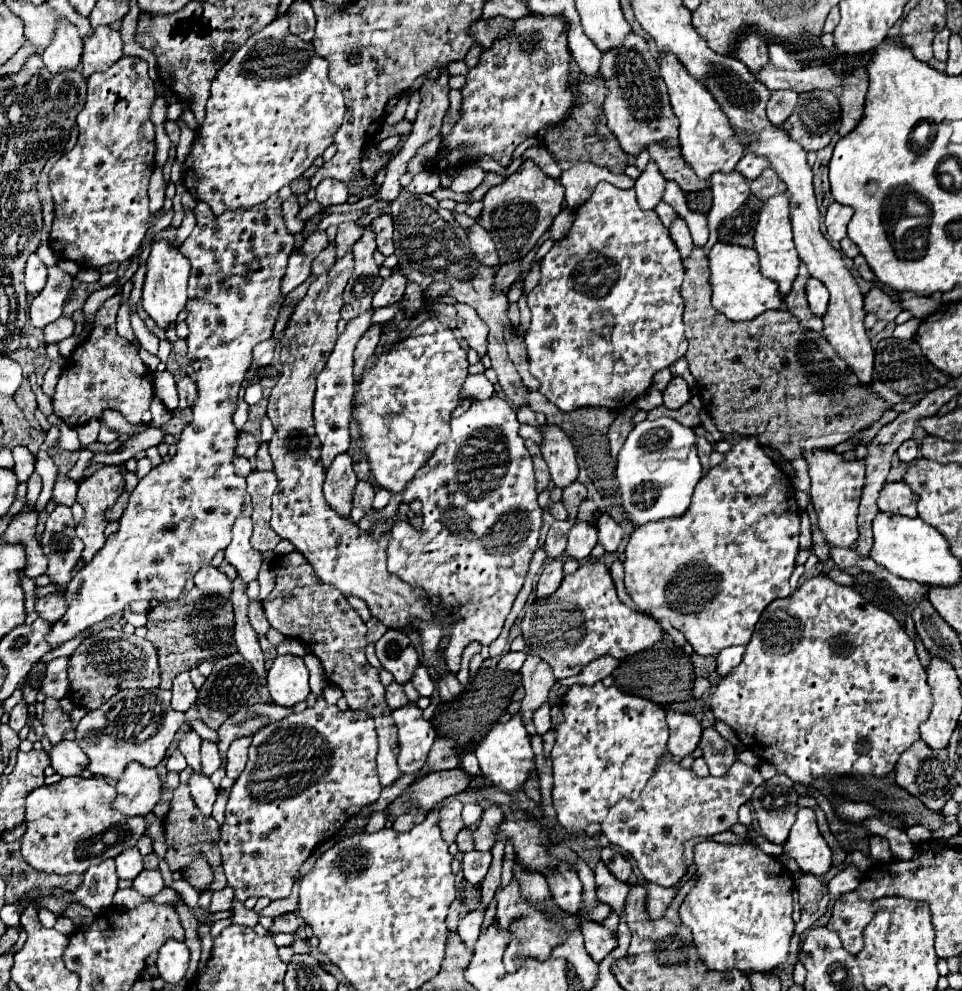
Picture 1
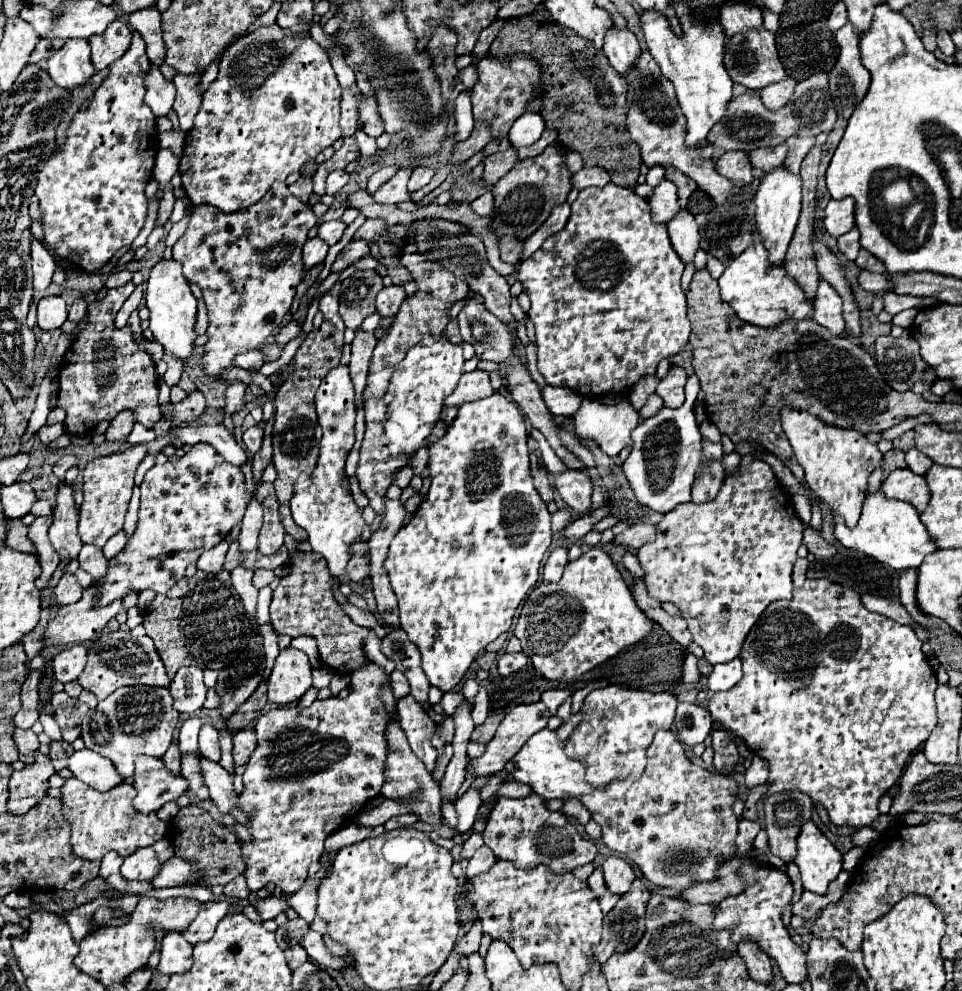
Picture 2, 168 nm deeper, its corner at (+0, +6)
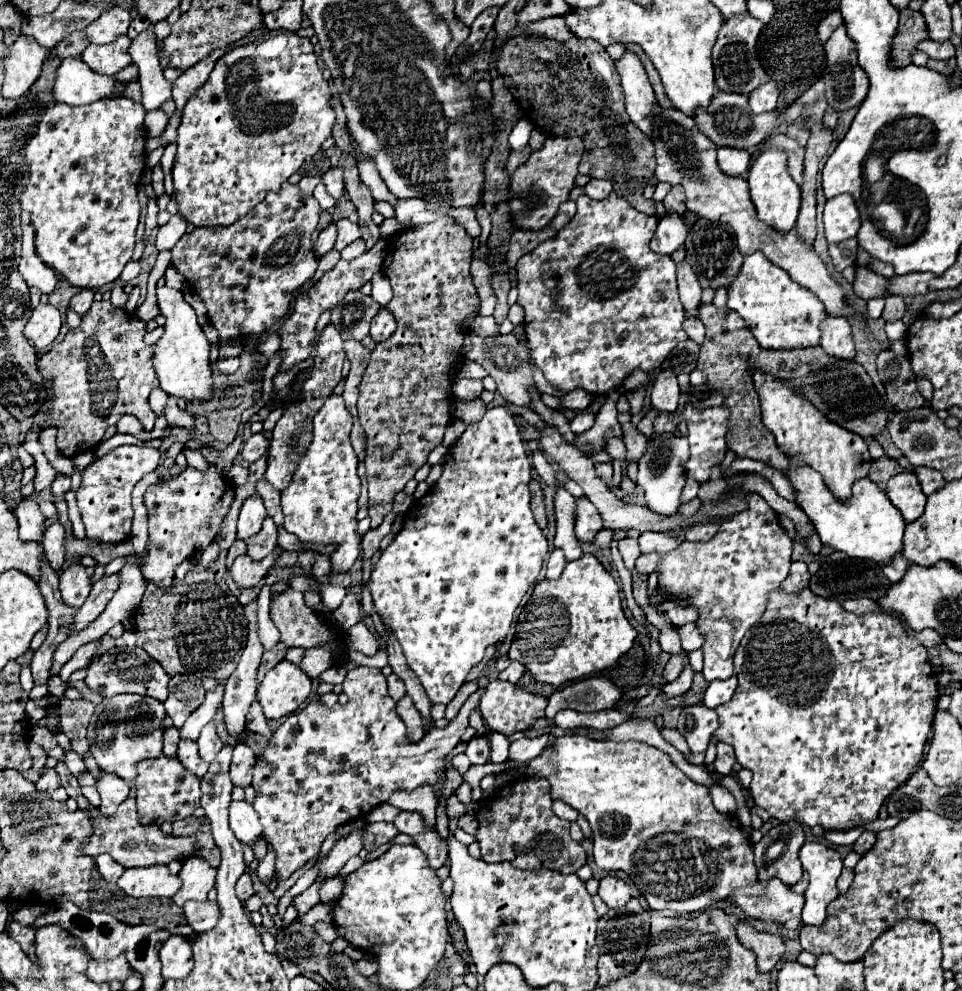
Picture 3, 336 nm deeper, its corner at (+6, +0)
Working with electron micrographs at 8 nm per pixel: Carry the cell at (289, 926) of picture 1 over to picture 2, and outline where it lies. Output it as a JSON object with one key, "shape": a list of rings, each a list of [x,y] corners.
{"shape":[[[295,918],[295,920],[287,920],[283,926],[279,926],[279,930],[275,932],[277,936],[277,944],[281,950],[287,950],[295,944],[301,942],[301,938],[307,934],[309,924],[303,918]]]}

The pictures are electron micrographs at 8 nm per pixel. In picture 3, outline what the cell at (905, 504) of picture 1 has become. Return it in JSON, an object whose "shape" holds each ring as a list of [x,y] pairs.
{"shape":[[[901,472],[887,482],[887,496],[895,508],[901,510],[905,522],[917,520],[923,510],[927,496],[921,492],[921,486],[913,472]]]}

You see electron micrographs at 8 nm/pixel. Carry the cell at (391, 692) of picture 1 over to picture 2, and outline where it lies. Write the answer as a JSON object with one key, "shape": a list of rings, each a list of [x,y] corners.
{"shape":[[[395,670],[395,672],[391,674],[391,688],[393,688],[395,698],[403,698],[403,696],[409,694],[409,682],[407,682],[407,678],[403,676],[403,672]]]}

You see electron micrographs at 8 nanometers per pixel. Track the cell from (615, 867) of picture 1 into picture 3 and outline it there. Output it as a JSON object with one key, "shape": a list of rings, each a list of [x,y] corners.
{"shape":[[[609,874],[599,880],[599,898],[609,908],[623,908],[627,904],[627,900],[631,898],[631,890],[621,878]]]}

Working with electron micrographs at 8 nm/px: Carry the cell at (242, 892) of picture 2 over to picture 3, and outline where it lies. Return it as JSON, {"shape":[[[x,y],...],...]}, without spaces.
{"shape":[[[243,874],[243,876],[237,880],[237,884],[235,884],[235,892],[237,892],[237,898],[239,898],[241,902],[245,902],[247,898],[251,898],[251,896],[253,896],[251,878],[249,878],[247,874]]]}

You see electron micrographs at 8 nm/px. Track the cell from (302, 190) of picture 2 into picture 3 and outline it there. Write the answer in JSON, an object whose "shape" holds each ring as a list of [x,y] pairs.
{"shape":[[[303,176],[301,182],[299,182],[299,190],[305,194],[305,196],[311,196],[313,194],[313,188],[321,182],[321,178],[317,176]]]}

